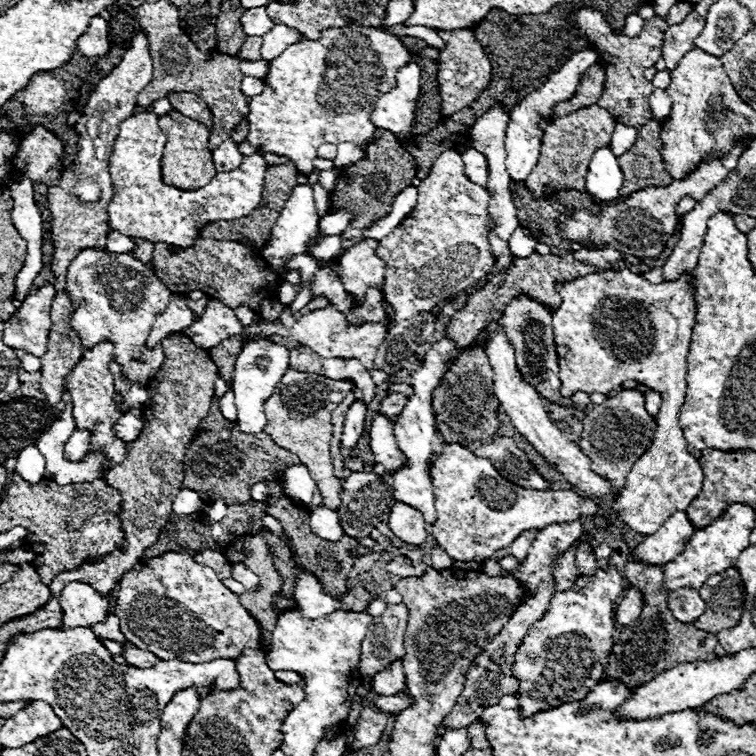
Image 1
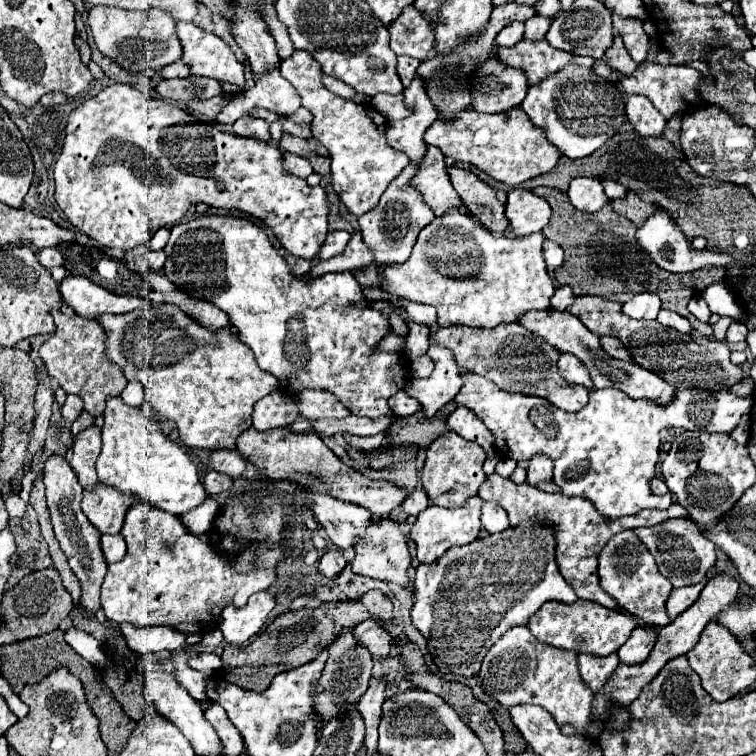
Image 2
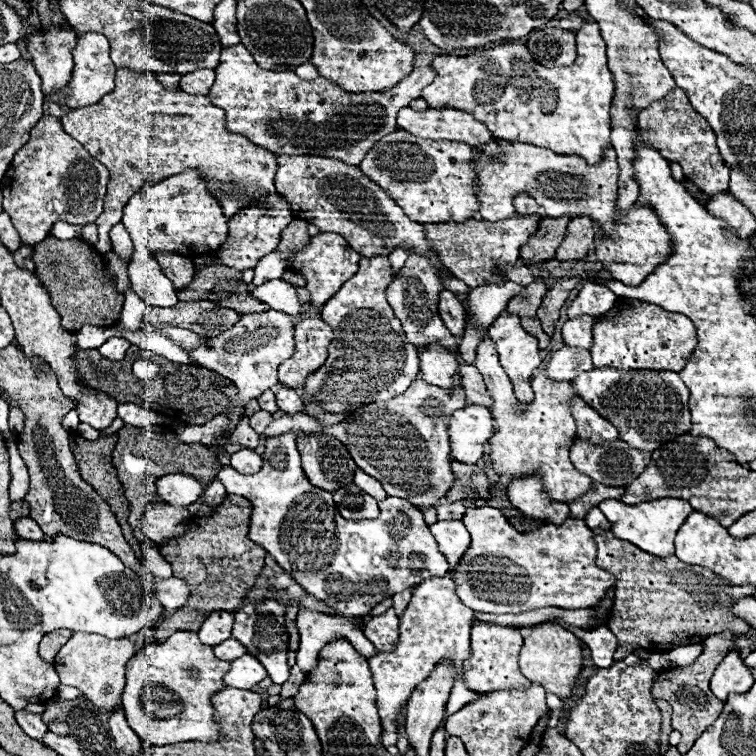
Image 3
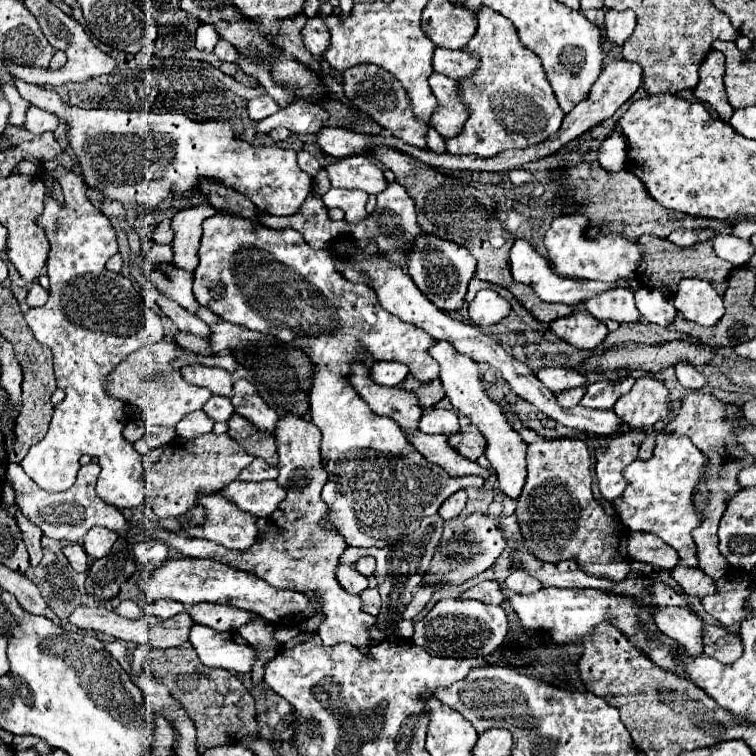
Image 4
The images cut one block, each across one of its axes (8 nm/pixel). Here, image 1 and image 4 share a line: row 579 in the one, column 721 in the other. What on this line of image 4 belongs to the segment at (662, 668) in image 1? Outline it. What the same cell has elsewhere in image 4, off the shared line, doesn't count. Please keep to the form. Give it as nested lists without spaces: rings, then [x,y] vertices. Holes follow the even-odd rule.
[[[704,626],[704,652],[722,664],[732,664],[744,654],[740,636],[722,626]]]

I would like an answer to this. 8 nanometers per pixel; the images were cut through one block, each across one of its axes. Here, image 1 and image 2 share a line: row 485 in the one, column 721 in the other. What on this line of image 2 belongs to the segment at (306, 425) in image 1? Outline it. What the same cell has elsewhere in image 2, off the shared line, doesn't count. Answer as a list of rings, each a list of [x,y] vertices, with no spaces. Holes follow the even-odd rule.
[[[722,316],[716,324],[712,324],[714,338],[716,338],[716,340],[724,340],[724,338],[726,338],[726,330],[728,330],[728,326],[730,326],[732,322],[734,322],[734,320],[732,320],[730,316]]]

